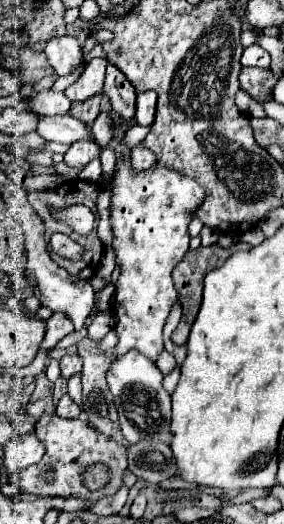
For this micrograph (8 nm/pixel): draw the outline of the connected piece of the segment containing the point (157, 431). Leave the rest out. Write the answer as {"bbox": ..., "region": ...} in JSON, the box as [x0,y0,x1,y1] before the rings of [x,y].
{"bbox":[106,349,170,443],"region":[[[136,349],[126,353],[126,357],[118,357],[110,363],[106,371],[106,381],[110,393],[114,395],[114,405],[120,417],[120,429],[128,443],[136,443],[142,439],[156,439],[156,441],[170,441],[170,393],[162,387],[162,371],[156,367],[154,361],[142,357]]]}

